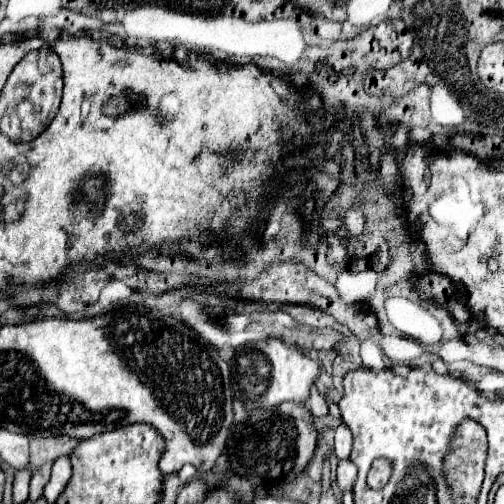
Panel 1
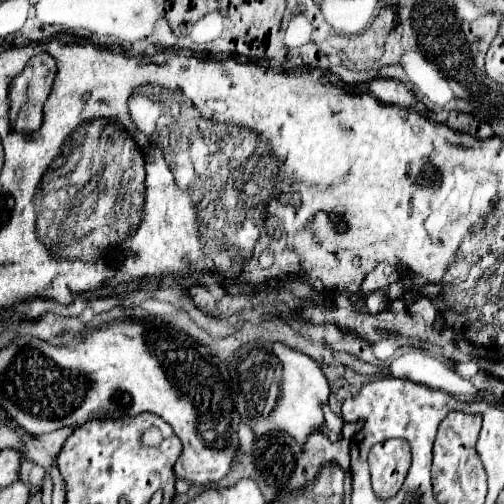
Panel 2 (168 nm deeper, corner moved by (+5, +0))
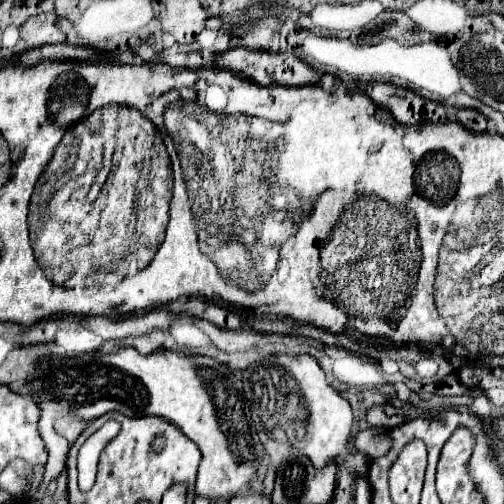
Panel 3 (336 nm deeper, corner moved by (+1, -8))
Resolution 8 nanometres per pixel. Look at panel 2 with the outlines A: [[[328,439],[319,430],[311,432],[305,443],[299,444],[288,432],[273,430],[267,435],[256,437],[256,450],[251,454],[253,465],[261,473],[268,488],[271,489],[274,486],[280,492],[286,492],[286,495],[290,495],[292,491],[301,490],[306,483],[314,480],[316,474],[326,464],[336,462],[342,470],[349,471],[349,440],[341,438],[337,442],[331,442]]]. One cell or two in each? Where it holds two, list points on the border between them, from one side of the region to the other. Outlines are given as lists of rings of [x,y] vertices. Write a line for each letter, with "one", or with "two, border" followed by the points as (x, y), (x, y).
A: one

